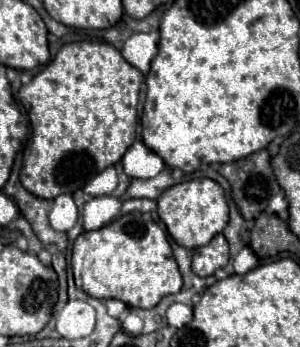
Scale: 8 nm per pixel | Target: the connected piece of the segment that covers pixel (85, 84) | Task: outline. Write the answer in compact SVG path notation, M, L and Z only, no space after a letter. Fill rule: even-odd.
M78 41L60 47L56 57L38 75L34 75L28 85L22 85L18 93L18 101L26 109L32 125L30 151L24 157L20 171L22 185L40 199L56 199L62 193L74 193L82 189L106 167L116 165L126 149L134 143L142 83L144 75L136 67L128 65L120 51L110 43Z

